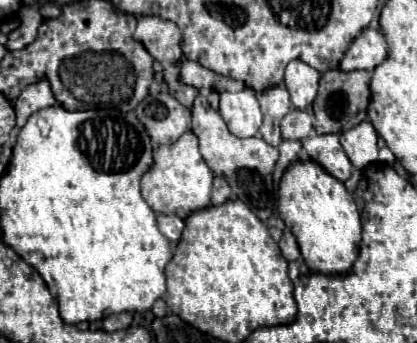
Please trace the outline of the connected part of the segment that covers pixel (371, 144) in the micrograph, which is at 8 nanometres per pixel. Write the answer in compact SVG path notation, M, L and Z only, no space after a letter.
M360 123L340 135L340 145L354 169L365 170L378 162L378 135L370 123Z

